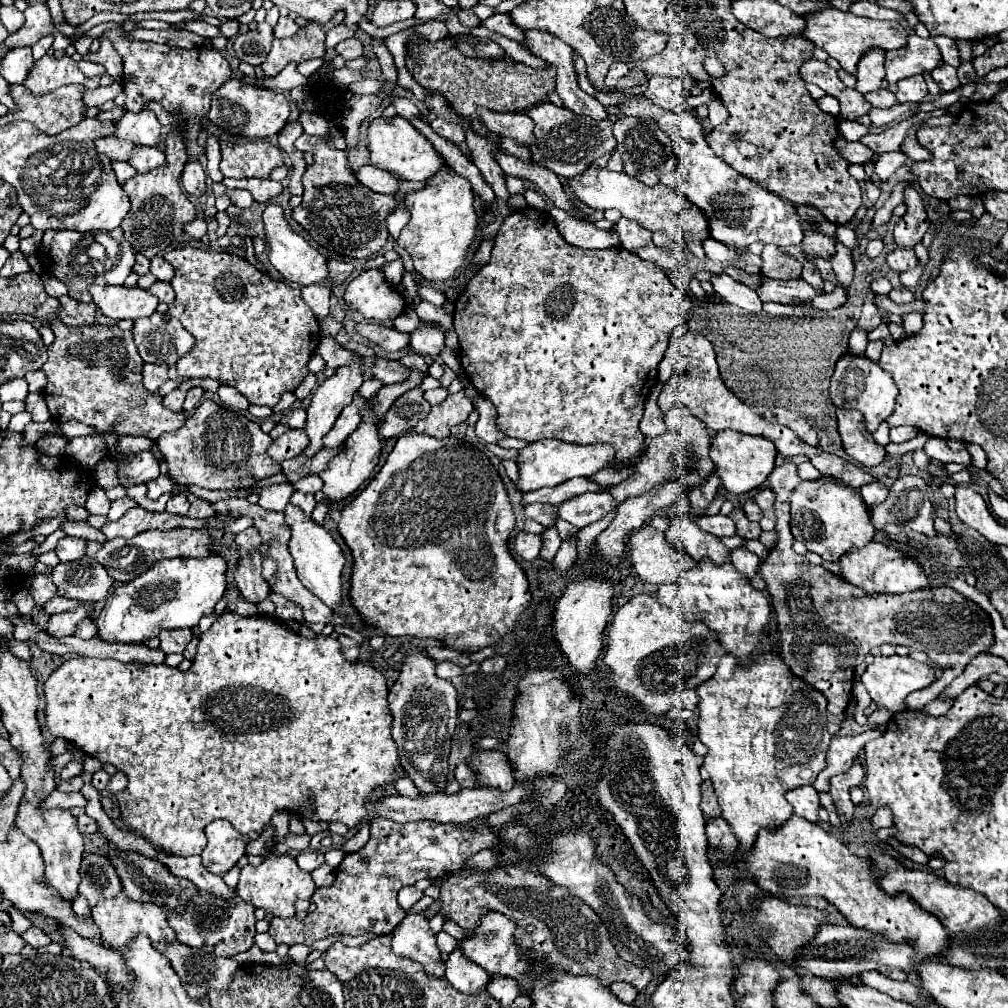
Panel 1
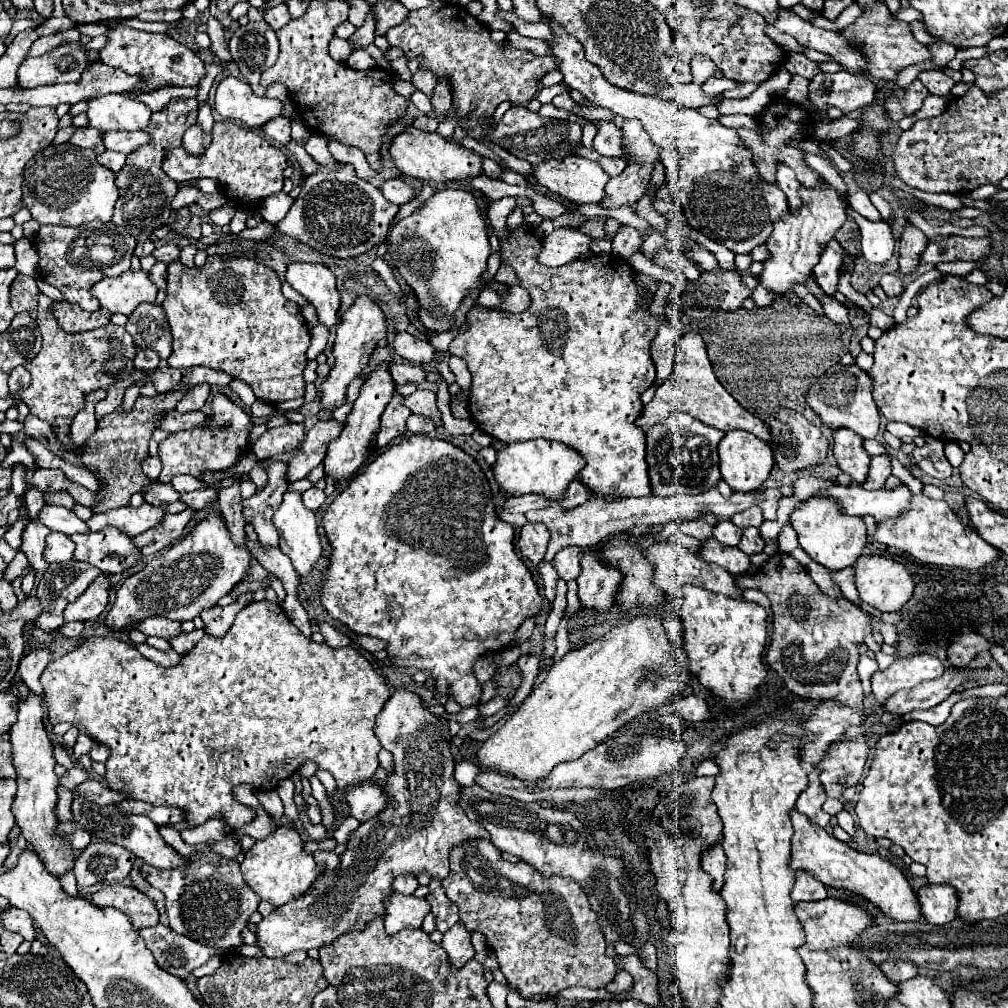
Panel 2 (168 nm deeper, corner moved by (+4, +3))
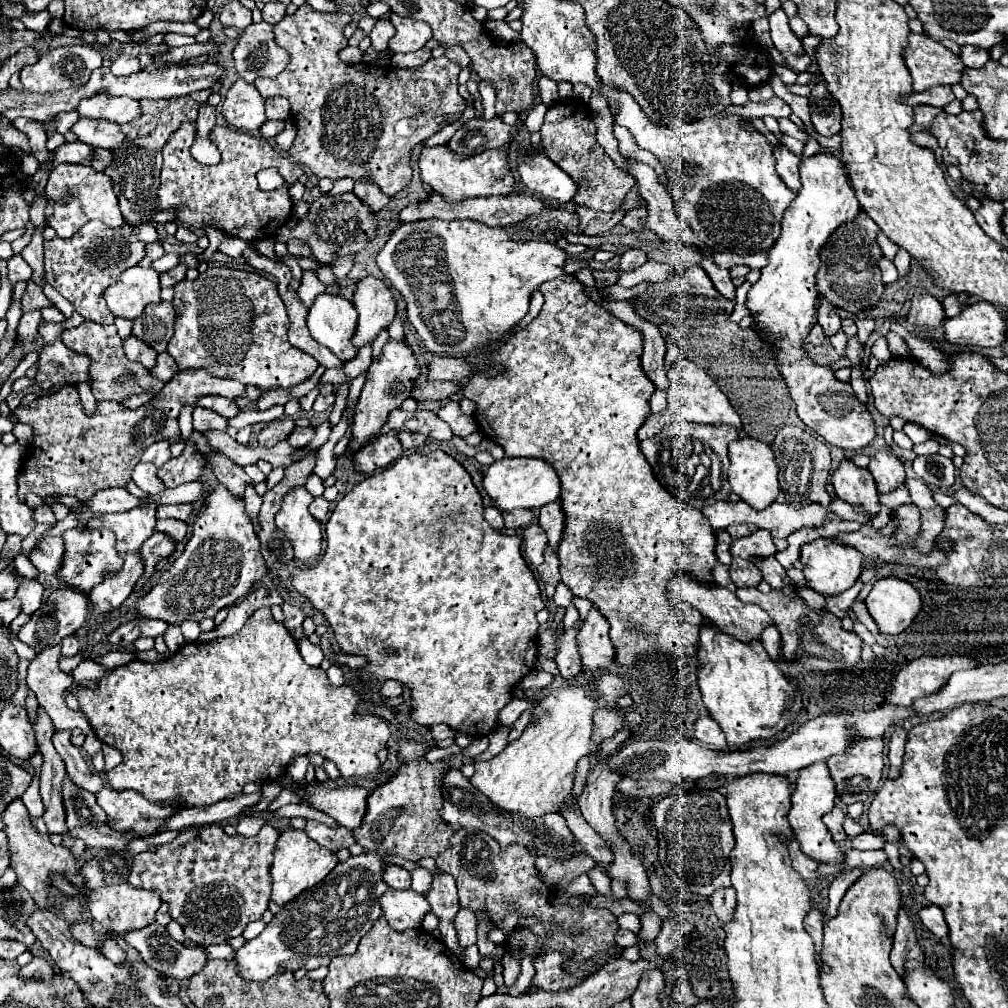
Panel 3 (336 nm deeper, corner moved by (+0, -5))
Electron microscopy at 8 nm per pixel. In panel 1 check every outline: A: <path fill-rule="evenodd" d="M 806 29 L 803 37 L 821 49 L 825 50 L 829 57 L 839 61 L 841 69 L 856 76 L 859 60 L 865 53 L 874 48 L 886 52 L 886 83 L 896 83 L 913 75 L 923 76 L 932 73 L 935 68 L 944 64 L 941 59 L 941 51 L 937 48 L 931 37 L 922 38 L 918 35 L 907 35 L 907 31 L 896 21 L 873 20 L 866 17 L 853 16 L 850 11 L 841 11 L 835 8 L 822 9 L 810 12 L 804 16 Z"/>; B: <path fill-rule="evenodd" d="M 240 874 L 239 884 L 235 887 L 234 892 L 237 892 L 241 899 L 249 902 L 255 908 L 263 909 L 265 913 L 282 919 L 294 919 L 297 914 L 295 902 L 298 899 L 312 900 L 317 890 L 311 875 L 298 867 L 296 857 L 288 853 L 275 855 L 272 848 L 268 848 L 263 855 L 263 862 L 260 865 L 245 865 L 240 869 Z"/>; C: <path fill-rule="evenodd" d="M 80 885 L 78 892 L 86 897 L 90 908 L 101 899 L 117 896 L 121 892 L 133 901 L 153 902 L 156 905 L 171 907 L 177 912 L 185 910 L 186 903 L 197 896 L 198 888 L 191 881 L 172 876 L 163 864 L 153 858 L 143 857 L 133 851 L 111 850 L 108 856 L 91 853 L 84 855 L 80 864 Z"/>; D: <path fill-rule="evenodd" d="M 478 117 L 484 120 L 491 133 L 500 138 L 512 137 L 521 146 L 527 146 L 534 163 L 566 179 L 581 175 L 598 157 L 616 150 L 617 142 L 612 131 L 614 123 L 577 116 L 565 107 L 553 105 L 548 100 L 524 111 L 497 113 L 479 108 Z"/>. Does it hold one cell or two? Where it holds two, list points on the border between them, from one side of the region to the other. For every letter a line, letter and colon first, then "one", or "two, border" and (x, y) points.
A: two, border (910, 36), (903, 47), (889, 49), (886, 52)
B: one
C: two, border (108, 856), (118, 874), (122, 891)
D: two, border (523, 111), (533, 123), (533, 140), (526, 145)

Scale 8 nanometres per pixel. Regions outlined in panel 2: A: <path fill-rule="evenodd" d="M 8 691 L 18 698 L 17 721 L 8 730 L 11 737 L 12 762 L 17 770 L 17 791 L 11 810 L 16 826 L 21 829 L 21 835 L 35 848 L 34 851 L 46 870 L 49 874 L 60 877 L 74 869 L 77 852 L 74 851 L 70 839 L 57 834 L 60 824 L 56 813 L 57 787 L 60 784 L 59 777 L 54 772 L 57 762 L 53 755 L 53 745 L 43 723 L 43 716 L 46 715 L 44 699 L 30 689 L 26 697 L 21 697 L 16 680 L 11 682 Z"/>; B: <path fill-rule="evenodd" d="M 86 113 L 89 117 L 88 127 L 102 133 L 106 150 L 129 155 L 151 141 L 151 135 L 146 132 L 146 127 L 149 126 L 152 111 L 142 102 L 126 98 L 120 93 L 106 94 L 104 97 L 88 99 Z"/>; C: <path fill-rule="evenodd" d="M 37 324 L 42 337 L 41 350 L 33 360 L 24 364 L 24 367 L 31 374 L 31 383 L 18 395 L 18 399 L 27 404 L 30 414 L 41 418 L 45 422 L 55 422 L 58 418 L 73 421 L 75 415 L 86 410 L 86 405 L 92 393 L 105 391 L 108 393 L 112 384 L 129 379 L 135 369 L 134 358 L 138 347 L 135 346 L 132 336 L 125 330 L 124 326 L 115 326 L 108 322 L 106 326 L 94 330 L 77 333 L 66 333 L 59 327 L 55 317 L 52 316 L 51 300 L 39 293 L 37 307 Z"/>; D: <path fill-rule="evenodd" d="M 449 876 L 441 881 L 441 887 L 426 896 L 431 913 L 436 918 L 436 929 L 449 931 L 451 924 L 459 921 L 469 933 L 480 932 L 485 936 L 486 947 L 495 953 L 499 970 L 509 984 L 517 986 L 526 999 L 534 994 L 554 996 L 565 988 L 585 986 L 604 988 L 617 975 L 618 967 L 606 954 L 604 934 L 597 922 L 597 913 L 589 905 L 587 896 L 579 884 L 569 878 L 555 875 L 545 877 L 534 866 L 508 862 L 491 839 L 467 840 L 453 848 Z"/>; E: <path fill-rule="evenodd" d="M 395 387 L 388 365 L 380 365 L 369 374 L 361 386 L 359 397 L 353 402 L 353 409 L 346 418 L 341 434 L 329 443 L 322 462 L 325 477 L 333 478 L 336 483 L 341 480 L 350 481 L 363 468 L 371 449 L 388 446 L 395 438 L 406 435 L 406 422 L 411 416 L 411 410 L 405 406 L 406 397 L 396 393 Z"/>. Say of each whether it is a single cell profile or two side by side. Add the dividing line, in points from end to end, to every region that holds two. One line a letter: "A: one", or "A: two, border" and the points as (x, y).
A: one
B: two, border (145, 131), (106, 130), (102, 133)
C: one
D: two, border (442, 886), (446, 896), (457, 907), (458, 920)
E: two, border (396, 393), (390, 398), (380, 415), (379, 427), (373, 438), (373, 447)

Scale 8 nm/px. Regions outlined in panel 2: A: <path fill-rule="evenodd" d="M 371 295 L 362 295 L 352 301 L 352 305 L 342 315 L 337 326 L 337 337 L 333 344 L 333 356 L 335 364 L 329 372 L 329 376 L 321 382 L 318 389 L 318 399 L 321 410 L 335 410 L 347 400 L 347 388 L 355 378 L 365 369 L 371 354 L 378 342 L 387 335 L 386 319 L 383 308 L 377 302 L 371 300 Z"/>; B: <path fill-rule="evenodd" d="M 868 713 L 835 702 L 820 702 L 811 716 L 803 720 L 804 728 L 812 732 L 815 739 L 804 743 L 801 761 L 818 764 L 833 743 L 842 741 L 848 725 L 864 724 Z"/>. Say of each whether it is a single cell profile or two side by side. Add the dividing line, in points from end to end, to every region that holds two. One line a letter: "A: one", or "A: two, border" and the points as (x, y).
A: one
B: one

